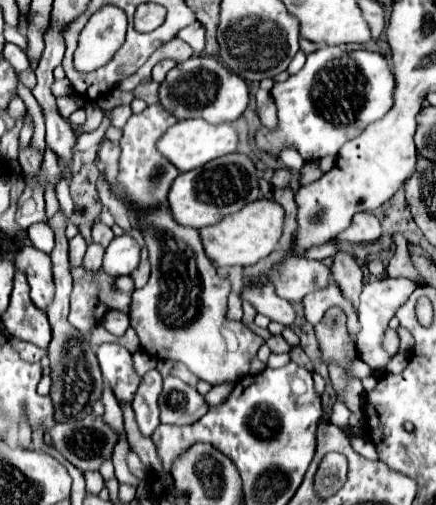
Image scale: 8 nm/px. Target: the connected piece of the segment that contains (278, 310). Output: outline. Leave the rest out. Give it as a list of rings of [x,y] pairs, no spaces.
[[[269,281],[265,285],[257,285],[257,287],[245,289],[241,293],[241,299],[247,299],[257,309],[257,313],[267,315],[271,321],[285,323],[287,327],[293,325],[293,321],[297,317],[293,305],[289,301],[277,297],[275,291],[271,289],[271,283]]]

